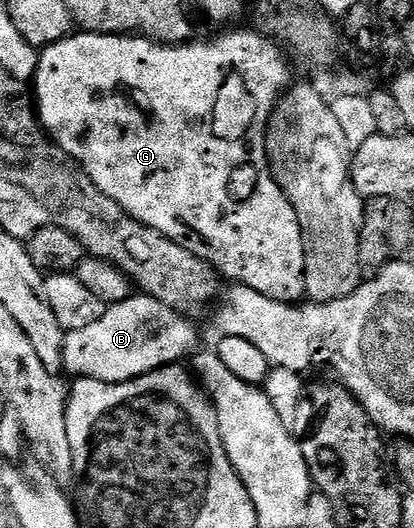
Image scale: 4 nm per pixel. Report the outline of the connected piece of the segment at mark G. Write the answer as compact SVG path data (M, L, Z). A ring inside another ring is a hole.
M224 30L221 36L216 36L213 40L193 39L191 42L178 44L157 44L154 48L148 48L147 44L140 44L140 52L132 52L132 56L148 56L148 60L120 60L120 52L116 52L116 84L128 84L128 92L124 92L124 96L128 96L128 104L116 104L116 108L124 108L124 112L120 112L120 116L116 116L116 120L120 120L120 124L116 124L116 132L104 132L104 140L108 140L108 144L96 144L96 148L92 148L92 144L88 144L88 148L80 148L80 152L84 152L84 156L88 156L88 160L84 160L81 168L94 182L94 186L98 186L98 190L102 190L102 194L106 194L106 198L114 198L114 202L118 202L118 206L122 206L122 210L126 210L126 214L130 214L138 222L142 222L148 228L158 230L158 234L162 234L166 238L170 238L174 242L178 242L178 246L182 246L186 250L190 250L196 256L201 256L207 264L212 265L225 281L235 282L237 284L245 284L250 290L258 290L258 294L262 294L271 300L277 300L283 304L296 304L305 299L304 290L304 243L302 242L302 230L298 226L298 214L294 214L294 206L286 198L286 194L278 186L278 182L272 177L272 165L268 163L268 151L266 150L266 134L268 133L268 120L272 117L272 112L276 108L276 101L284 95L286 89L293 83L294 77L288 69L288 64L284 61L281 45L277 41L267 37L259 30L253 32L228 32L232 30Z

